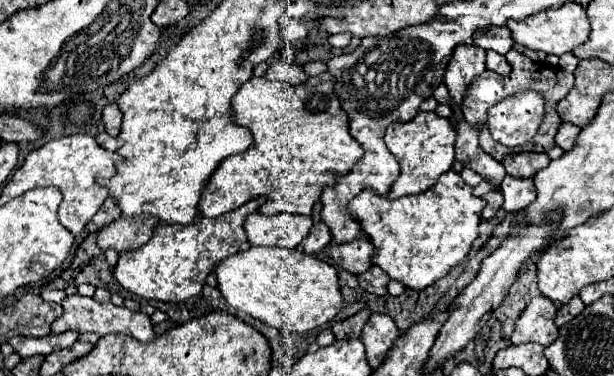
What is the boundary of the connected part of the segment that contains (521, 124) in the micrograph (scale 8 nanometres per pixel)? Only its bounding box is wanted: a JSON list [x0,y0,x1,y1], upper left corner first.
[488,90,546,146]

